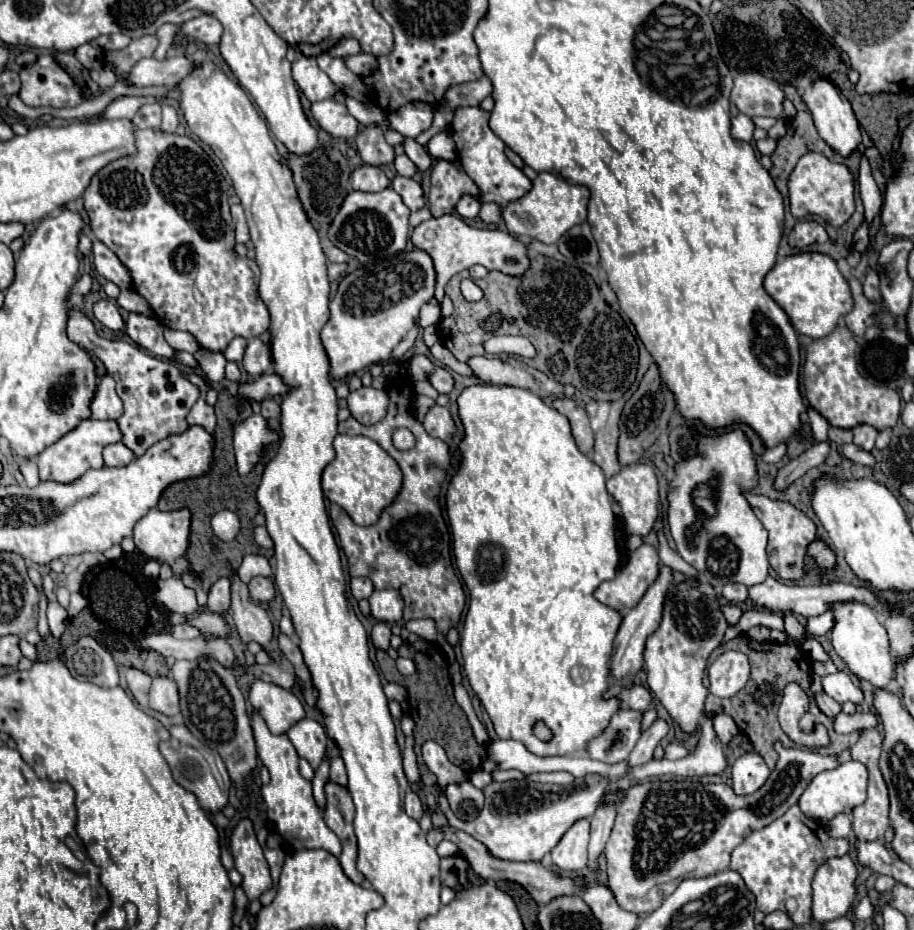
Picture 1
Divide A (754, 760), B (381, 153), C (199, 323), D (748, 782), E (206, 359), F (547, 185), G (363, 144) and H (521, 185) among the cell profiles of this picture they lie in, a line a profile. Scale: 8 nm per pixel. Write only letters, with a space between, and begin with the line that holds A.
A D
B G
C
E
F
H

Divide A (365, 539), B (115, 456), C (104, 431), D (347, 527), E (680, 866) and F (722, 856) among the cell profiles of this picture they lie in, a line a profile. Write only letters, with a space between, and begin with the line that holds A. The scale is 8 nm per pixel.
A D
B
C
E F

